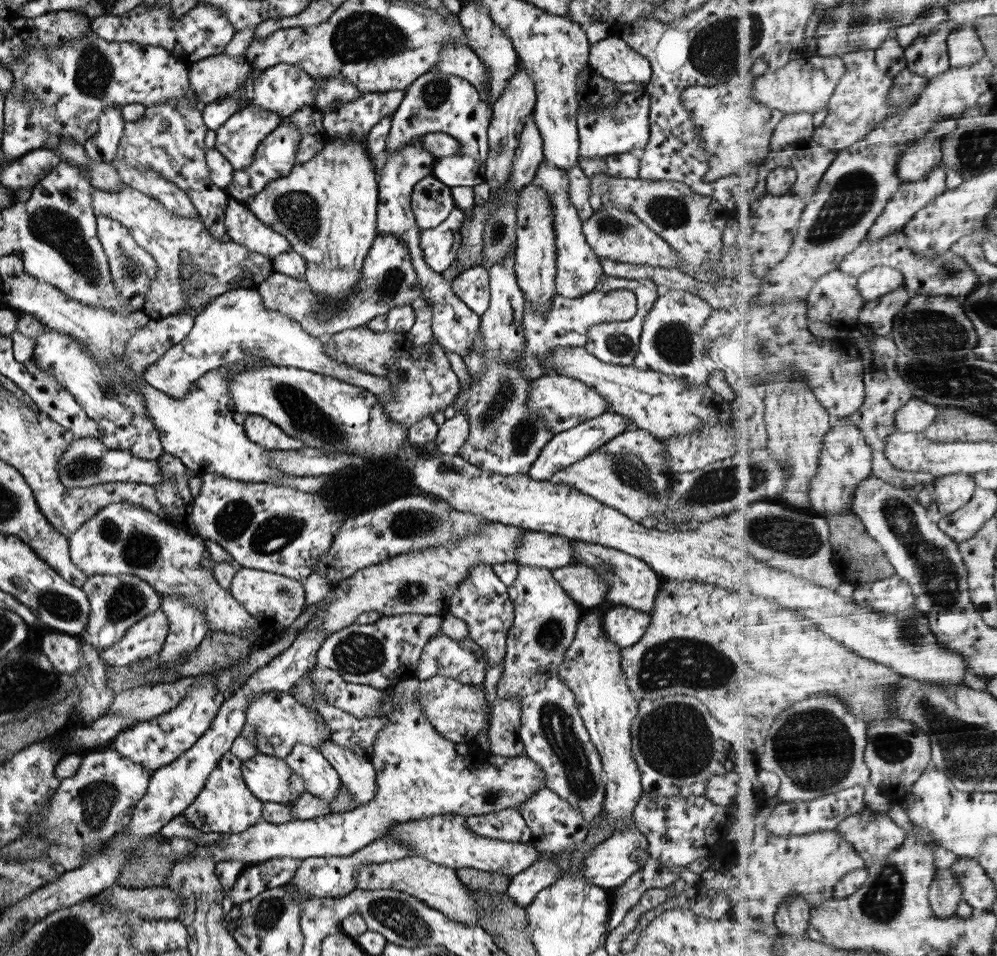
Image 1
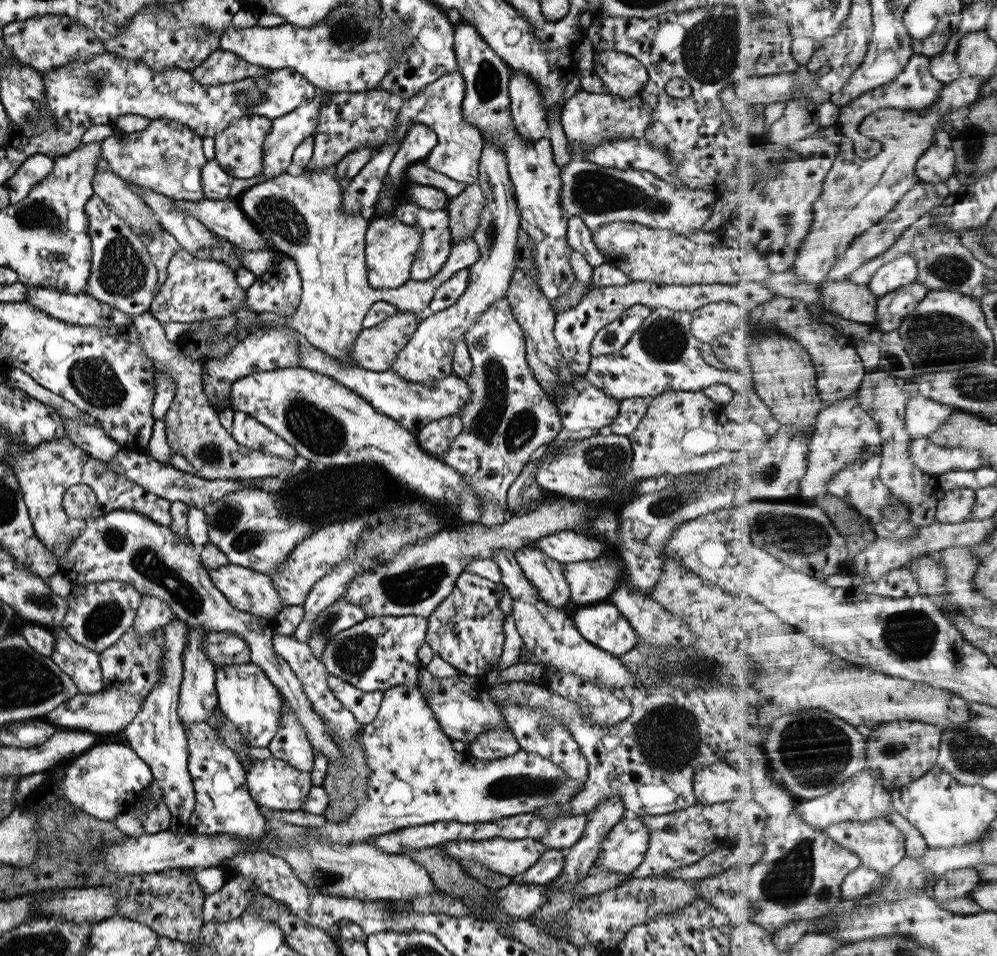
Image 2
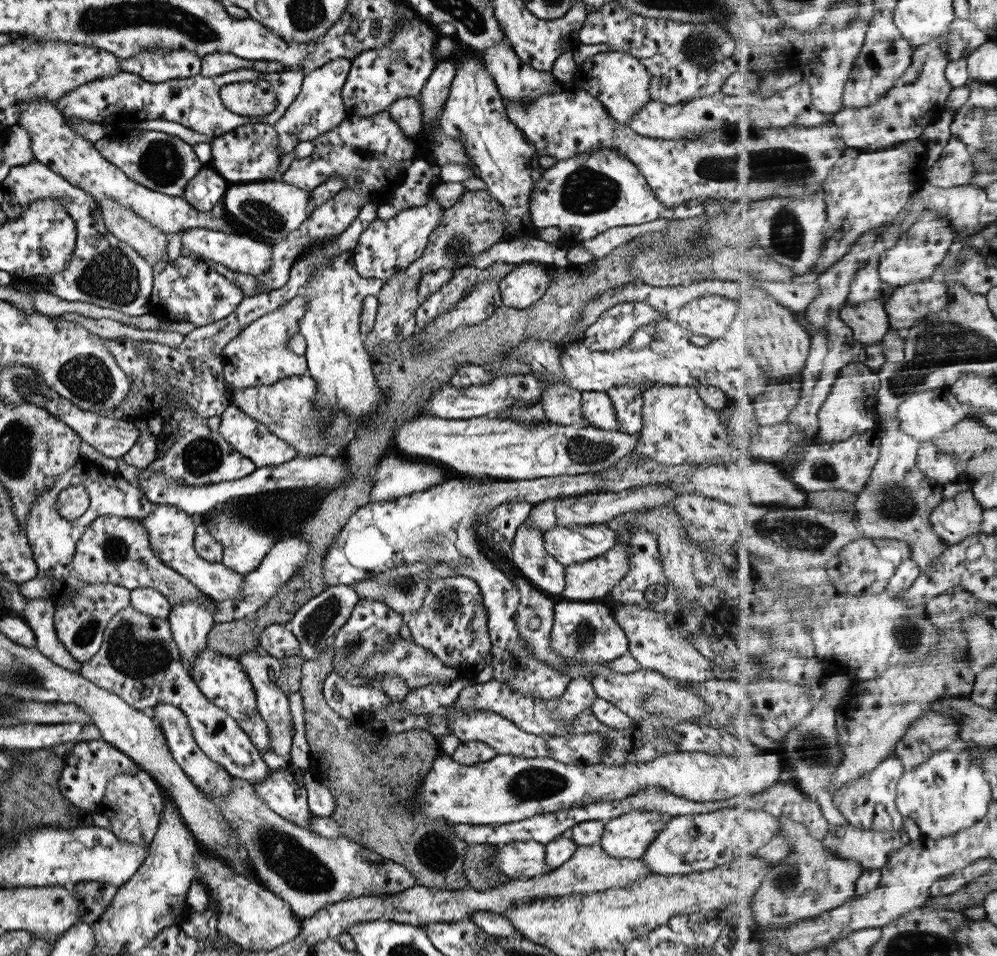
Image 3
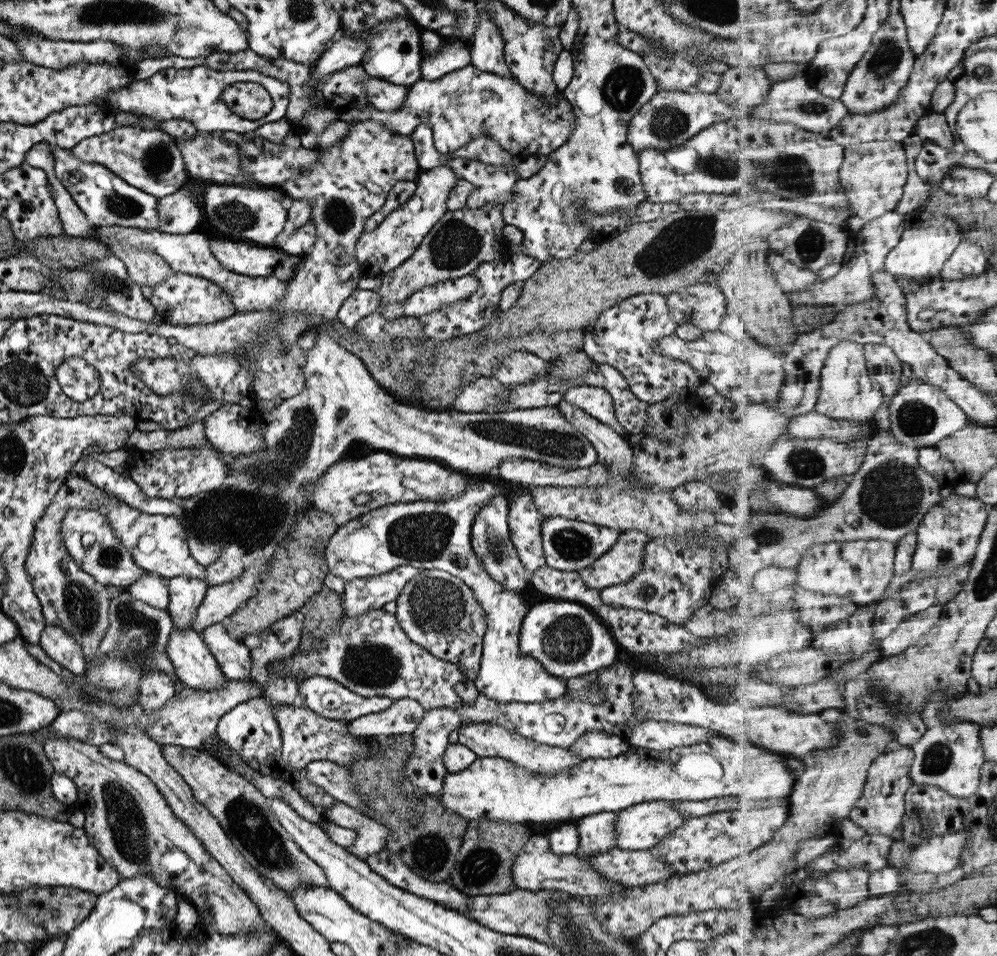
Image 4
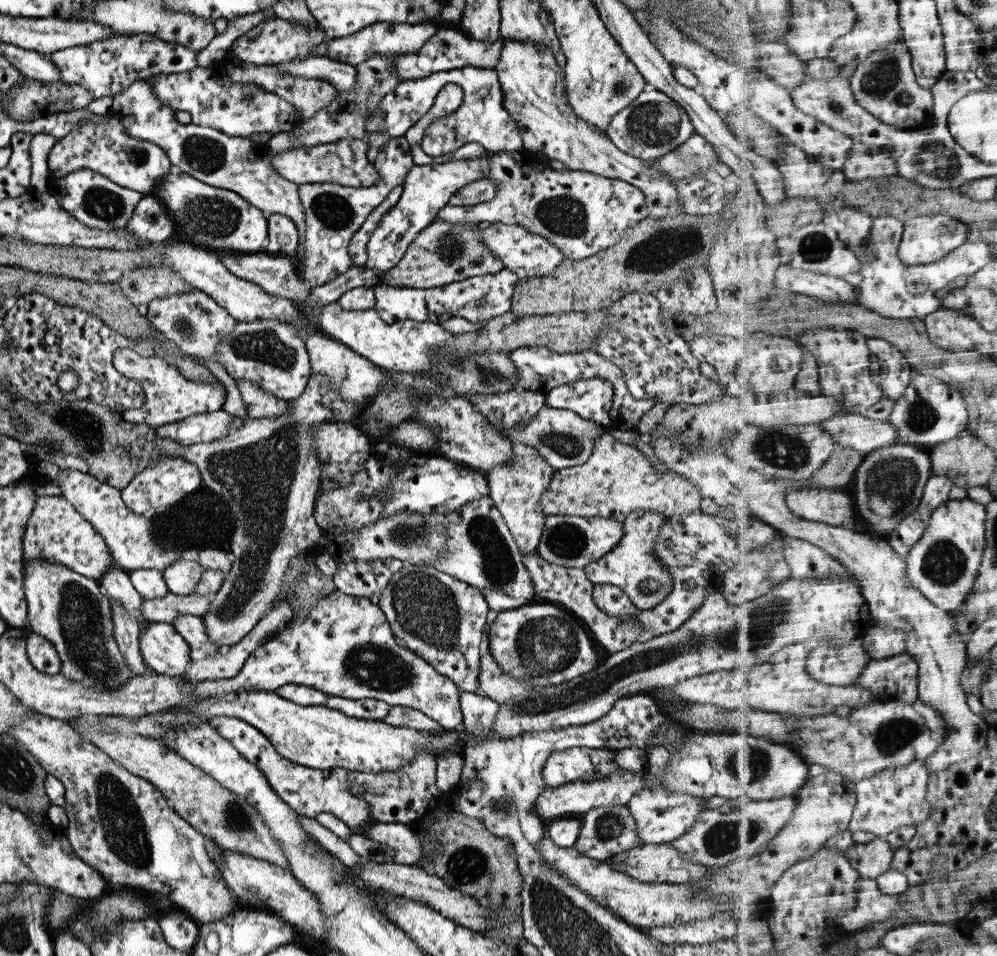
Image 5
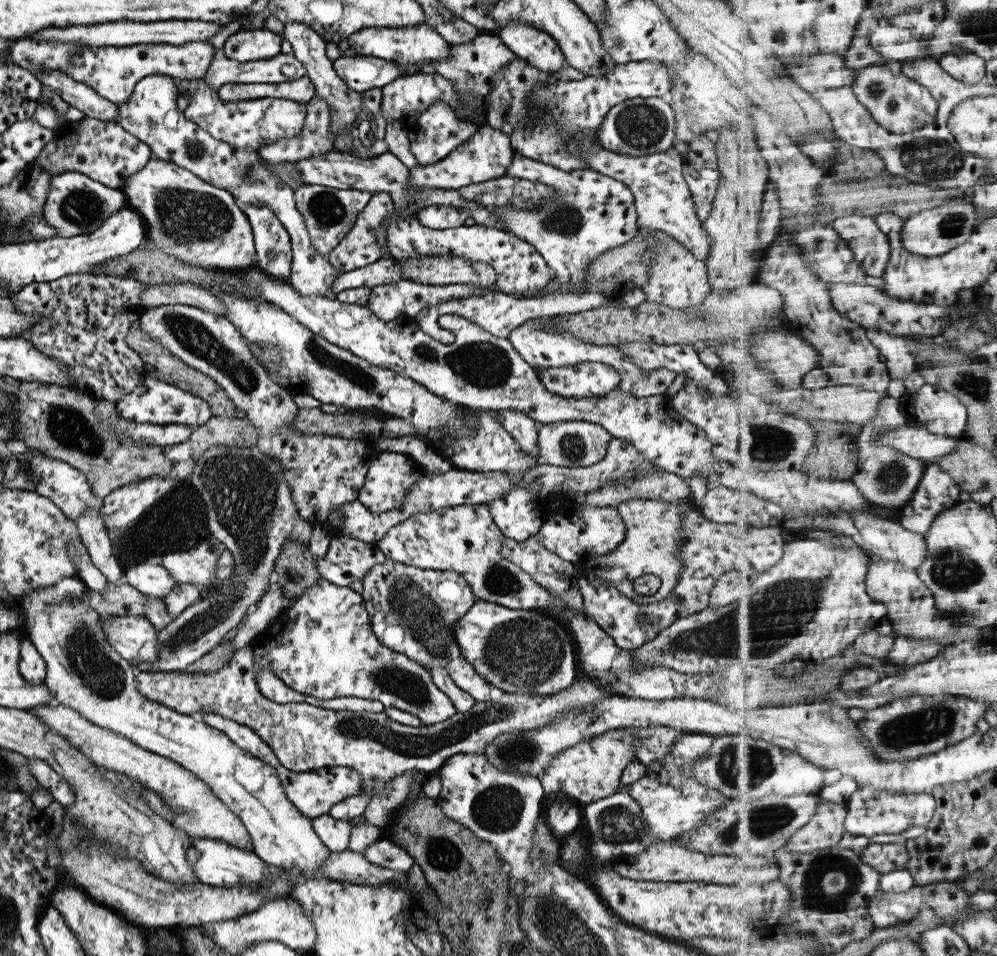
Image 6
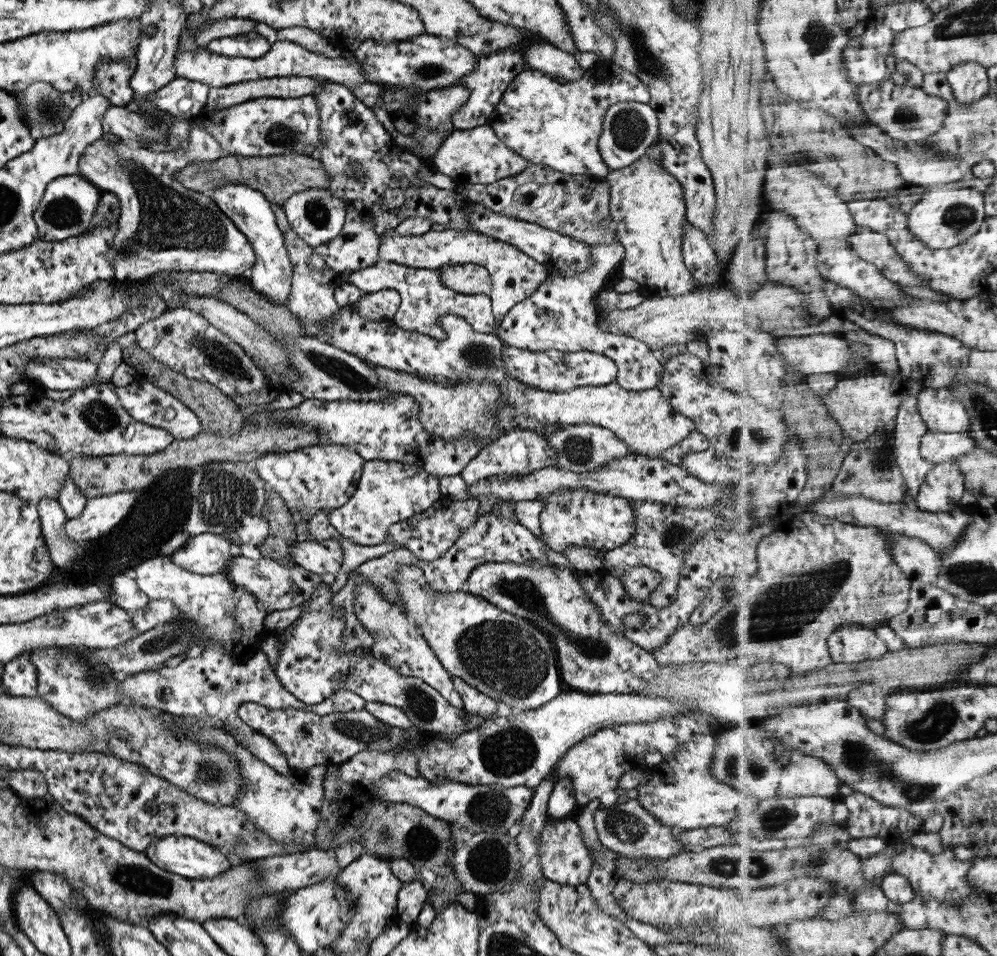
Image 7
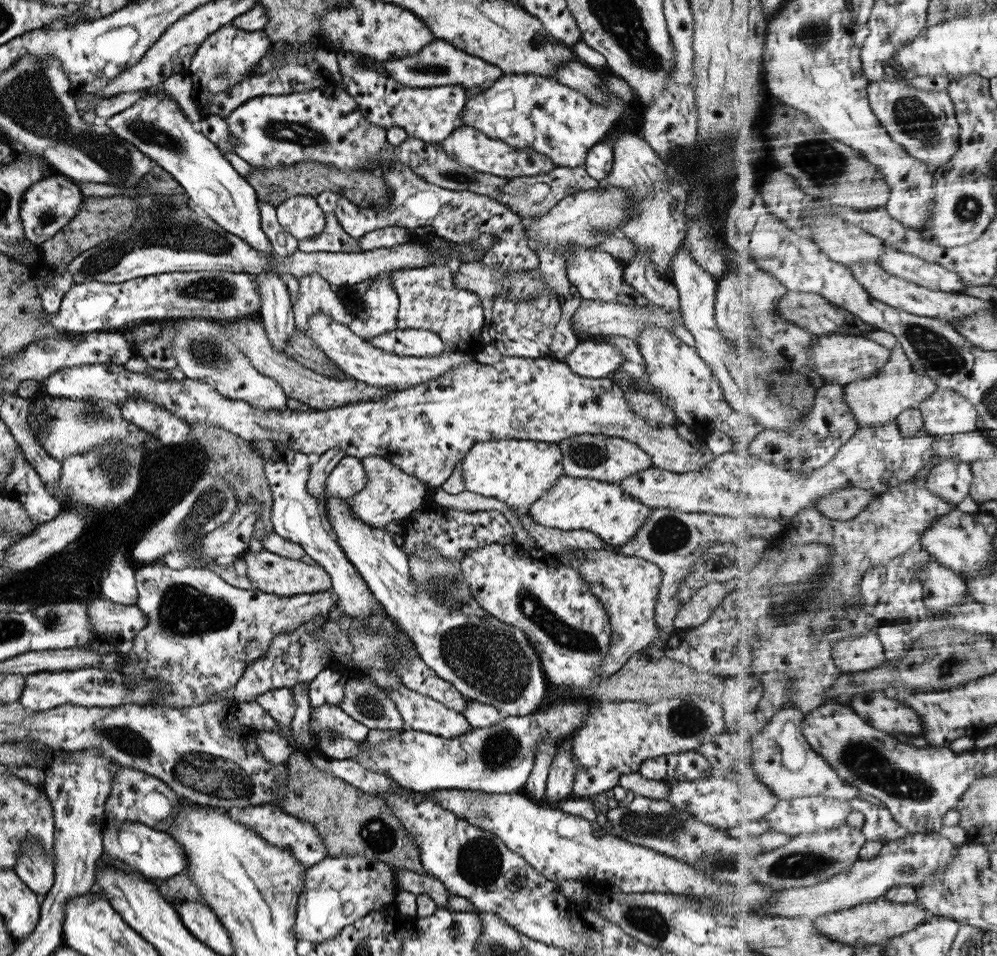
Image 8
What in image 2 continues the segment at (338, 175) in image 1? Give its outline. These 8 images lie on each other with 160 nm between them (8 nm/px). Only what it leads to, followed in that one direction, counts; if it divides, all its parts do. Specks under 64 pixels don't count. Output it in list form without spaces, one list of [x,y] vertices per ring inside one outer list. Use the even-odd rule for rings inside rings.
[[[327,168],[326,171],[303,169],[297,175],[283,172],[250,186],[238,195],[236,200],[239,208],[255,230],[260,232],[263,240],[295,262],[301,282],[301,296],[300,304],[291,318],[279,317],[273,312],[253,316],[245,310],[239,310],[234,318],[239,329],[249,329],[250,326],[266,322],[286,324],[327,357],[340,364],[350,364],[349,349],[362,330],[362,321],[367,310],[375,302],[387,302],[398,308],[398,311],[411,312],[419,316],[419,320],[423,320],[432,314],[429,304],[435,290],[457,270],[468,270],[480,254],[472,237],[466,236],[457,244],[451,245],[443,267],[433,279],[407,280],[403,286],[391,290],[371,289],[366,282],[363,246],[363,235],[369,219],[359,212],[348,214],[342,210],[340,196],[344,188],[339,181],[334,177],[333,168]]]

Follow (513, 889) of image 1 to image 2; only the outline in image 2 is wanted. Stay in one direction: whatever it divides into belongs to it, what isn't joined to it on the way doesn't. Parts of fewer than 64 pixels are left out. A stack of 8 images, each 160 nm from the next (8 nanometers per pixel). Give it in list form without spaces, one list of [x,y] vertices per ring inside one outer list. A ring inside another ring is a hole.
[[[549,849],[535,861],[523,874],[511,878],[513,884],[533,884],[543,886],[560,875],[564,856],[564,849]]]

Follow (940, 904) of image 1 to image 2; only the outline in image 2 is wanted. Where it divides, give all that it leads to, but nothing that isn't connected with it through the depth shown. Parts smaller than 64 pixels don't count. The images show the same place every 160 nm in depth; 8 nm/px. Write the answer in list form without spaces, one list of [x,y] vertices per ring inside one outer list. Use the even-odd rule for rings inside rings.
[[[975,868],[950,870],[938,880],[933,894],[939,901],[963,898],[970,896],[977,882],[979,882],[979,874],[976,873]]]

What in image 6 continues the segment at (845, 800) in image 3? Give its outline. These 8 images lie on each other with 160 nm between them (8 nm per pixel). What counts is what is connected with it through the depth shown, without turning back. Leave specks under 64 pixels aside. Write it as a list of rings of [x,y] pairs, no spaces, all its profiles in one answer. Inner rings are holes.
[[[875,787],[858,788],[848,800],[849,816],[845,822],[847,833],[855,836],[879,836],[880,834],[899,834],[911,827],[927,827],[933,818],[937,801],[934,794],[897,794]]]

